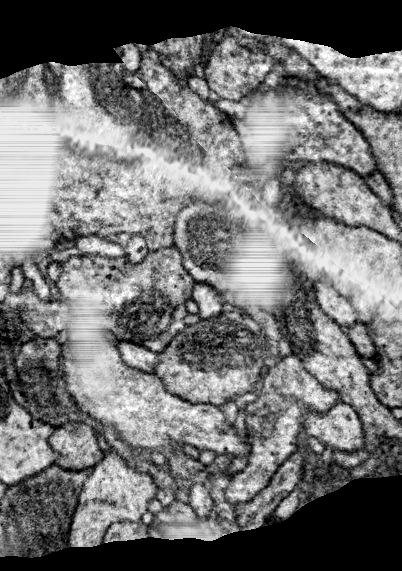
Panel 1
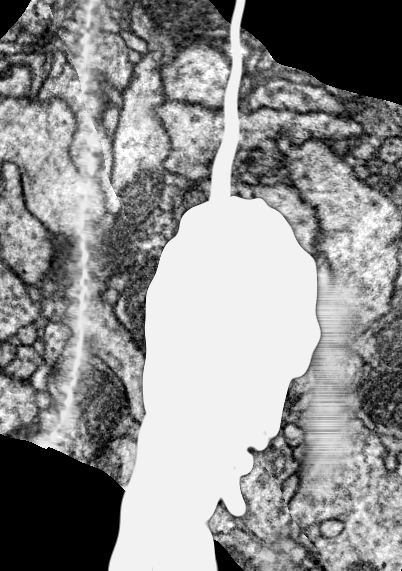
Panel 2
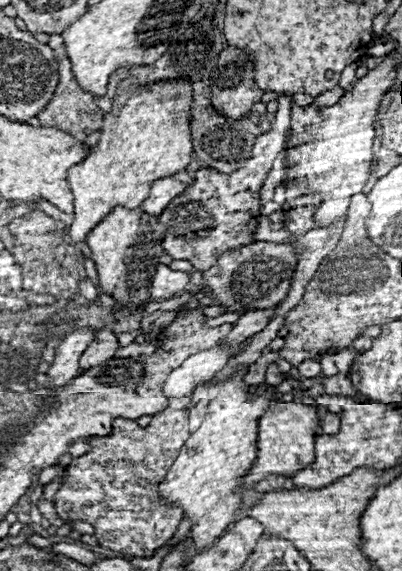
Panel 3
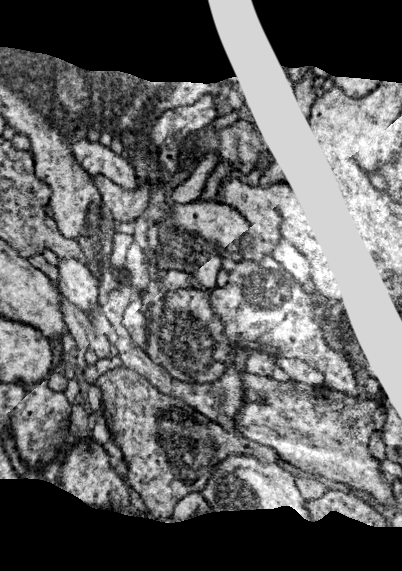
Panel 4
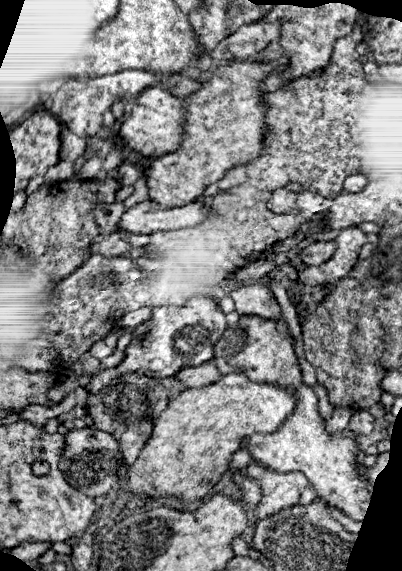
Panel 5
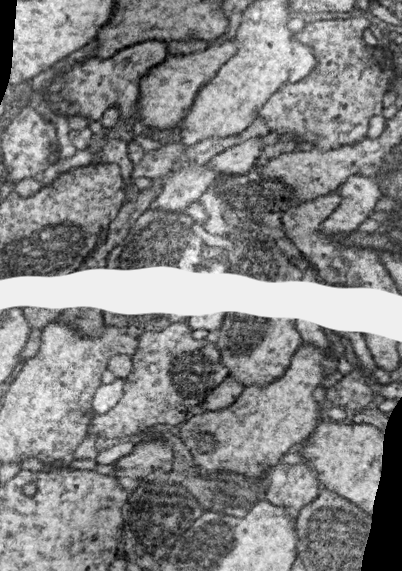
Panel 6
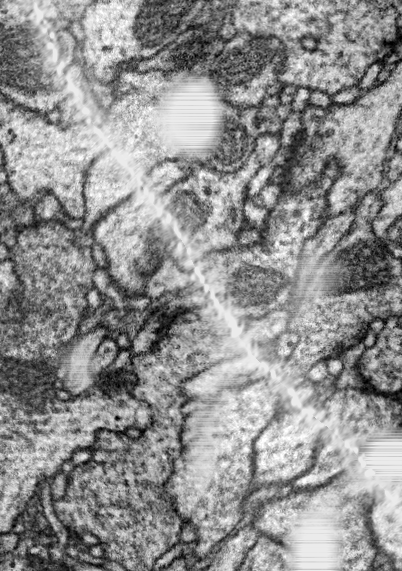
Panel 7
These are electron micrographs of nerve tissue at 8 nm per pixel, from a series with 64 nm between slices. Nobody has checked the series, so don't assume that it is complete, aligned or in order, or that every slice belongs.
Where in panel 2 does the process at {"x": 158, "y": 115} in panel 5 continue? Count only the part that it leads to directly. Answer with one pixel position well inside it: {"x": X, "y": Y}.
{"x": 25, "y": 248}

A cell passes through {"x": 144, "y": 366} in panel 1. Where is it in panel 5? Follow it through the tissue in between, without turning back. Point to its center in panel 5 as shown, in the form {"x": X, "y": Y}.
{"x": 195, "y": 376}

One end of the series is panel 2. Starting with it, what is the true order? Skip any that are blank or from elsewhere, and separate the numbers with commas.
2, 1, 6, 4, 3, 7, 5

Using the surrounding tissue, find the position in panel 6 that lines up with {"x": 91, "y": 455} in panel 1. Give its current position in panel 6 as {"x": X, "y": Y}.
{"x": 308, "y": 473}

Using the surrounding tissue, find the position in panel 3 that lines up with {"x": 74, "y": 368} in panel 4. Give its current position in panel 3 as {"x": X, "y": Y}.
{"x": 285, "y": 395}

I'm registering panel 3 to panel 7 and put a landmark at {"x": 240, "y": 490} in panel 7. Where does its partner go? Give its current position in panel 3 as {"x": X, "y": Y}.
{"x": 249, "y": 472}

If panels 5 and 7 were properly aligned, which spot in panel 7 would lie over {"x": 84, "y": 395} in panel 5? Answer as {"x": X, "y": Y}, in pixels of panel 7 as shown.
{"x": 274, "y": 138}

